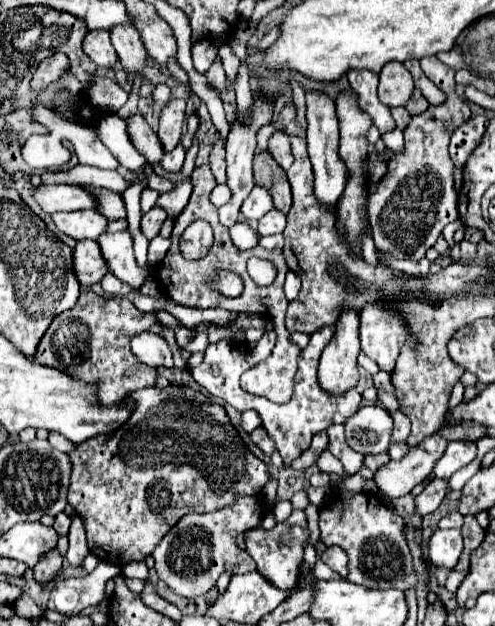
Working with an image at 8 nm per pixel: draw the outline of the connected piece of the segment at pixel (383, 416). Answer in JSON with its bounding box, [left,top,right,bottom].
[345,405,393,455]

